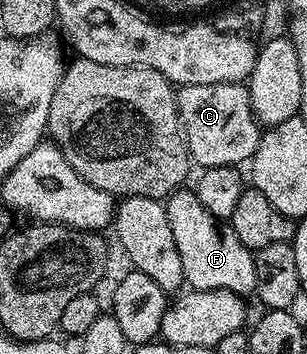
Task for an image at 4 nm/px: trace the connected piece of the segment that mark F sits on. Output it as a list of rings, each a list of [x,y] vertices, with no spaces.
[[[181,187],[167,198],[166,208],[170,219],[170,231],[174,231],[174,243],[178,243],[178,256],[182,258],[184,280],[192,289],[221,289],[223,293],[248,295],[256,288],[256,272],[254,271],[253,250],[246,248],[242,239],[234,235],[231,224],[227,220],[210,215],[206,207],[197,199],[191,188]]]

